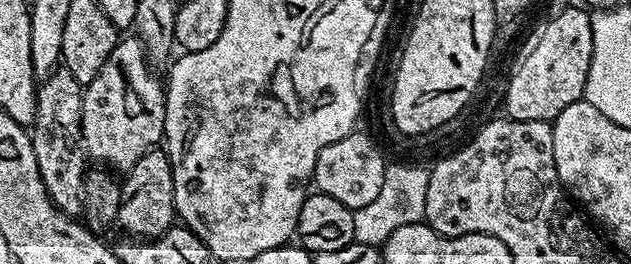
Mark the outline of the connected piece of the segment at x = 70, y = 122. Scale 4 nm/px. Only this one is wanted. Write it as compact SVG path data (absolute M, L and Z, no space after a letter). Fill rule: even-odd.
M59 66L45 77L38 86L38 105L34 115L34 123L29 129L32 150L36 150L36 166L40 178L44 182L50 201L67 216L74 218L82 211L82 199L86 193L86 173L88 171L88 157L86 147L82 141L82 93L84 86L72 78L72 70Z

